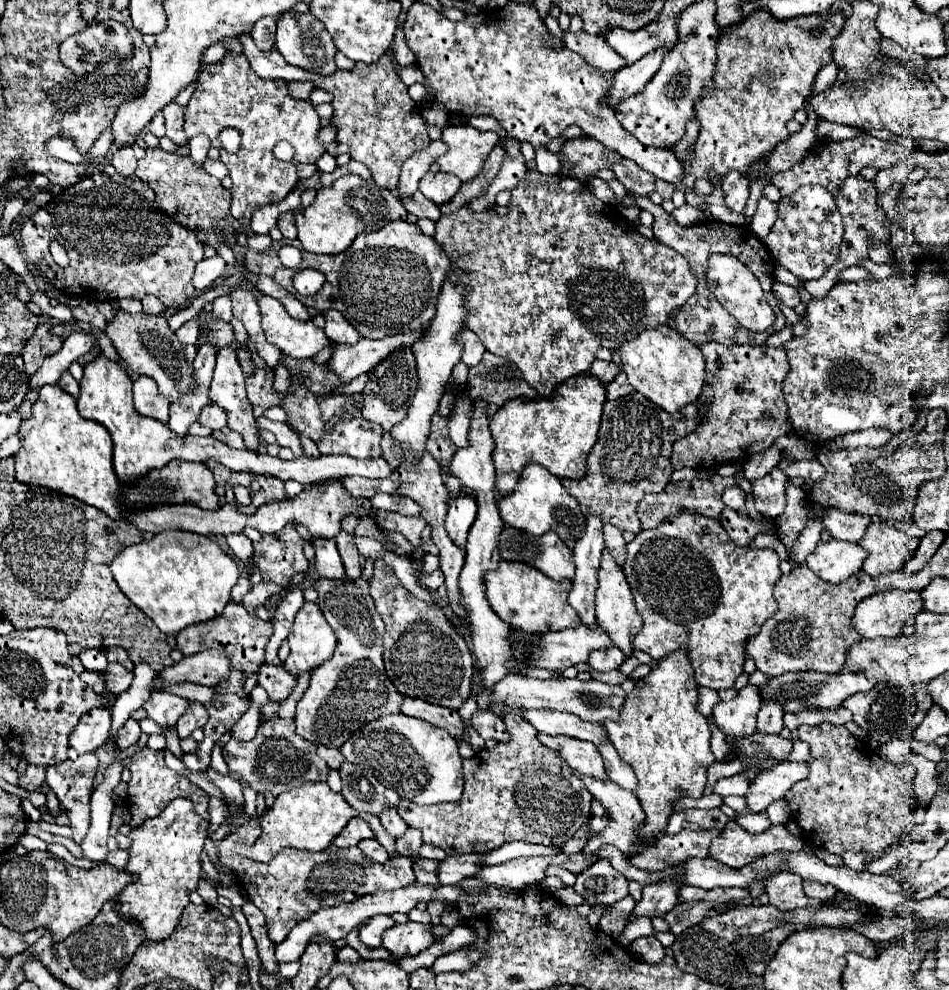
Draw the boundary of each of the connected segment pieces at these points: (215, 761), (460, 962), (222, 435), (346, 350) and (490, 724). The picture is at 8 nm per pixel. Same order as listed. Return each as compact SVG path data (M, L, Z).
M217 741L215 747L213 747L213 751L211 751L211 767L217 773L221 773L221 775L227 775L229 773L227 771L227 763L223 761L223 755L221 755L221 741Z
M461 947L455 953L447 953L447 955L439 957L431 965L431 969L435 973L441 973L441 971L467 971L473 963L477 963L481 959L481 955L483 955L483 951L477 951L473 947L469 951L465 951L465 947Z
M223 427L215 433L211 433L211 437L215 437L219 443L223 443L227 447L233 447L233 449L247 449L245 443L243 443L243 437L239 437L239 433L231 431L229 427Z
M405 333L399 337L387 339L359 339L355 345L333 345L331 359L327 361L327 369L339 375L341 383L353 381L355 377L373 369L383 357L389 353L411 347L419 339L419 333Z
M475 711L473 717L471 717L471 725L485 739L491 737L491 739L495 739L499 743L509 739L509 731L507 731L507 727L503 723L503 717L495 715L493 711Z

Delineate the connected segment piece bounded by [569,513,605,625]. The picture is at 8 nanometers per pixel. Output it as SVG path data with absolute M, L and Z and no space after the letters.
M597 513L587 515L587 531L573 549L575 579L569 591L569 603L581 617L581 623L595 625L595 585L603 549L603 519Z

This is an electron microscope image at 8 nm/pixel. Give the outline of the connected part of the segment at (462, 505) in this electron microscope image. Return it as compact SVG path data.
M461 495L449 499L449 513L445 519L445 529L459 549L465 549L469 529L477 517L477 501L471 495Z

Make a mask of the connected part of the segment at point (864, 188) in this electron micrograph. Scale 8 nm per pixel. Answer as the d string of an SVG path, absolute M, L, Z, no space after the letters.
M859 175L857 177L849 177L843 183L843 189L839 189L837 193L837 209L843 217L843 225L845 225L845 235L843 235L843 243L839 249L839 257L835 261L835 265L831 265L831 269L815 279L815 281L805 281L805 289L811 293L813 299L825 299L829 289L837 283L837 273L849 265L857 265L861 261L861 257L867 257L867 239L873 235L873 239L877 241L887 241L889 239L889 229L885 225L885 213L879 211L877 201L875 201L875 185L873 181L865 181Z

